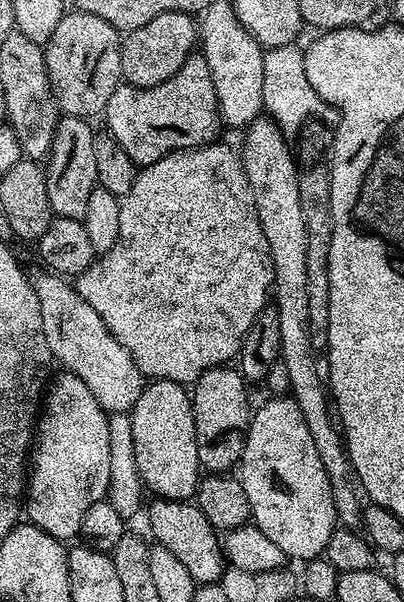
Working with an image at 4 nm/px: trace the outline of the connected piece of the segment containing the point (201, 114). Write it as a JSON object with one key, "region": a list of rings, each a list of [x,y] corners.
{"region":[[[201,53],[189,55],[182,68],[158,87],[119,85],[108,101],[104,118],[105,130],[139,168],[160,161],[160,157],[173,151],[213,143],[219,138],[218,130],[224,127],[218,115],[218,98],[208,73],[208,61]]]}

